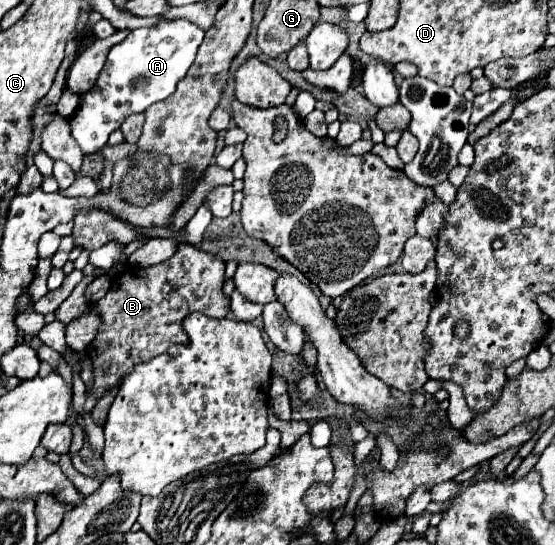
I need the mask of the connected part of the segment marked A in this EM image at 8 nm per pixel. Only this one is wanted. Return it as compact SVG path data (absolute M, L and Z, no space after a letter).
M178 17L172 21L160 19L154 27L134 29L122 43L114 45L94 89L82 97L78 111L70 117L72 137L82 151L86 155L96 153L106 145L108 135L120 129L128 115L142 113L152 103L170 97L176 91L178 81L186 77L190 63L194 63L202 39L204 31L196 23Z

